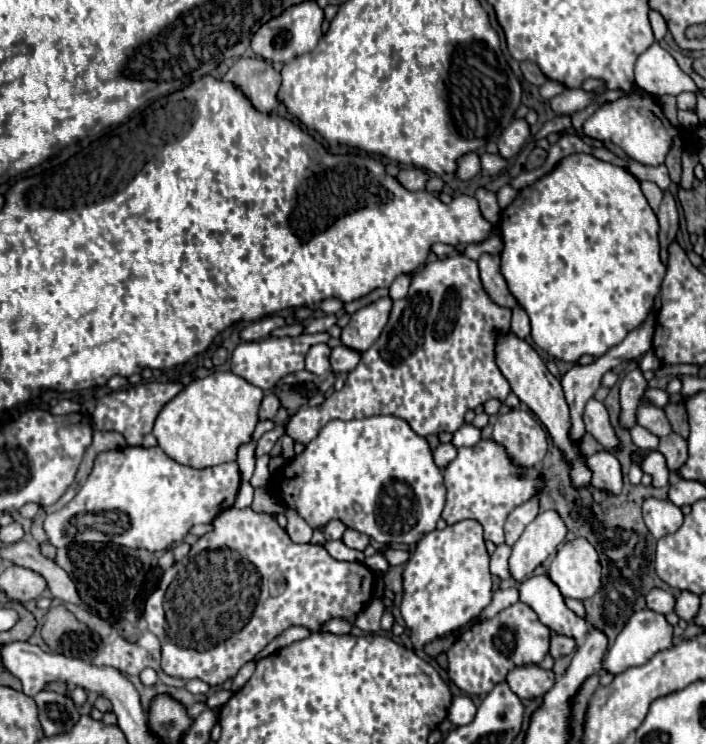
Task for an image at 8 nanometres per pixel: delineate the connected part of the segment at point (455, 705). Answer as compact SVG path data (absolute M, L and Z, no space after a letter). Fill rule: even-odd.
M459 695L459 697L453 699L453 703L449 707L449 721L453 725L461 727L461 725L471 723L473 717L475 717L475 713L477 713L477 709L475 709L473 701L467 695Z

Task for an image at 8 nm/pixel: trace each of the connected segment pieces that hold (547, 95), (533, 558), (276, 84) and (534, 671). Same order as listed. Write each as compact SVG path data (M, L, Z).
M547 79L547 81L540 87L539 92L544 100L550 100L554 96L562 93L564 88L565 87L561 83Z
M549 509L539 513L513 545L513 553L509 557L511 577L515 581L527 579L535 567L557 551L557 545L563 543L565 535L567 527L557 511Z
M239 57L223 77L241 87L251 99L253 107L261 113L271 113L281 105L277 93L281 89L281 73L271 61L259 57Z
M527 665L515 667L507 675L507 683L519 699L535 699L545 695L553 687L555 675L553 671L545 671L539 665Z

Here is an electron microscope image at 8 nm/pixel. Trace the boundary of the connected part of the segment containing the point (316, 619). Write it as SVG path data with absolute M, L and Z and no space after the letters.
M225 509L225 513L219 513L213 519L213 529L207 531L203 537L197 539L197 543L191 547L189 557L175 561L171 565L171 569L167 569L157 585L157 589L151 593L151 597L147 599L145 605L145 621L147 621L147 629L161 641L161 667L167 675L171 677L179 677L179 679L201 679L207 681L211 687L223 685L227 679L233 679L239 671L241 665L245 665L247 661L251 661L257 653L261 653L277 635L281 635L287 627L291 625L303 625L311 631L321 631L321 625L333 617L343 617L349 619L353 623L355 615L371 601L371 589L373 589L373 573L363 565L363 563L341 563L337 559L333 559L323 547L319 545L297 545L289 539L287 531L281 529L277 525L277 519L265 513L255 513L253 509Z

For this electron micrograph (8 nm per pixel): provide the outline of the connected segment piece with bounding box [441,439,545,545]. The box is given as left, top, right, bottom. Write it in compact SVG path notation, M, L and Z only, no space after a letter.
M481 439L473 449L461 447L457 457L445 467L443 477L447 503L441 517L447 525L463 519L477 519L485 529L485 541L493 541L495 545L503 543L503 523L507 515L545 489L543 473L537 467L517 469L517 465L505 457L505 447L497 445L493 439Z

